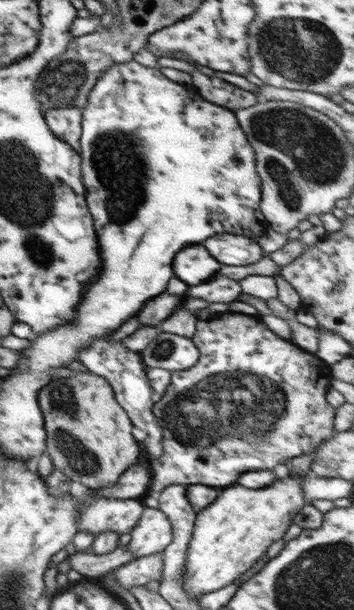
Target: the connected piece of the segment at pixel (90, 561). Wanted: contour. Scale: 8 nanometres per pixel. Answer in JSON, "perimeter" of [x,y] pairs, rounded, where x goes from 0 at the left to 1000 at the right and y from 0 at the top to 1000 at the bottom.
{"perimeter":[[[331,897],[302,910],[268,910],[237,905],[215,905],[212,910],[192,910],[201,933],[234,944],[271,946],[328,936],[350,925],[381,918],[379,908],[353,897]]]}

